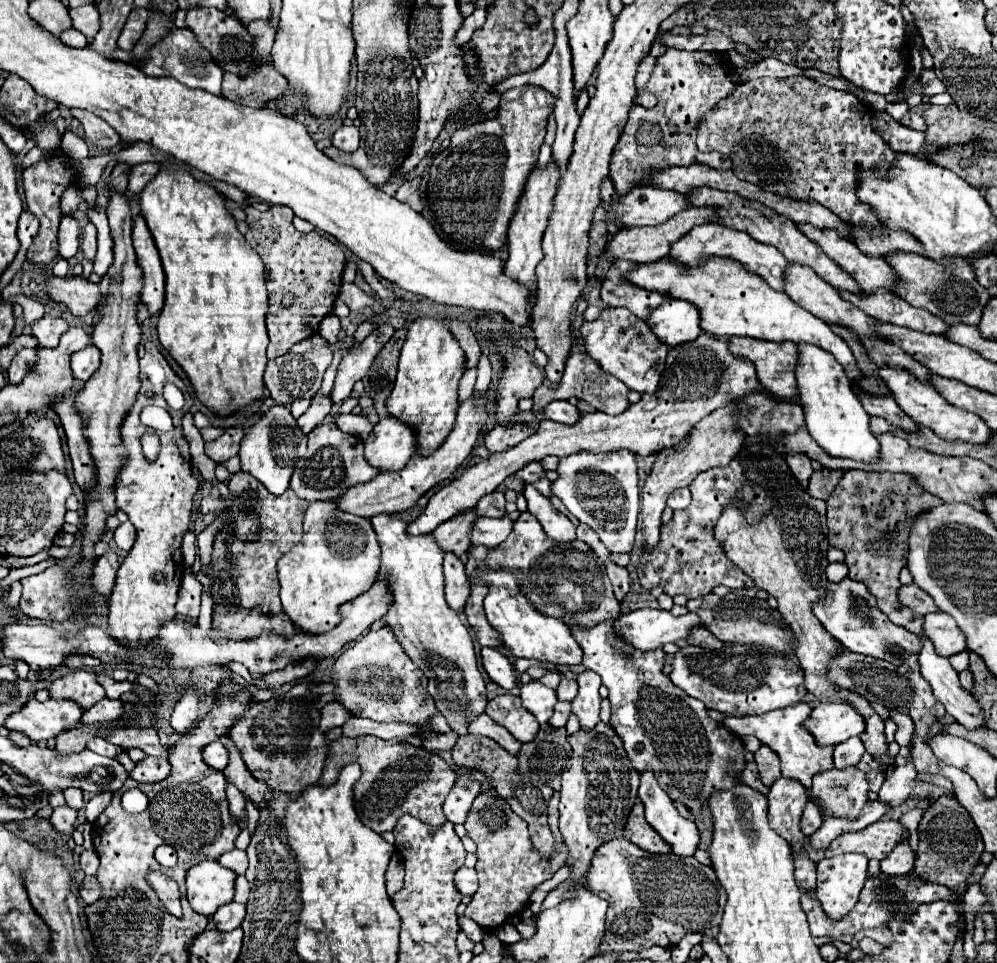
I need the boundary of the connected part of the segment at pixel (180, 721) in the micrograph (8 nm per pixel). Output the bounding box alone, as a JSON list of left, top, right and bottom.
[171,687,199,733]

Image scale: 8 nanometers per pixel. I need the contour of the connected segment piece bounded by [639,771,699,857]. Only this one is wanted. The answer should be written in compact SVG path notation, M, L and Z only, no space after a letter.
M641 771L639 797L645 805L649 825L673 847L675 855L693 855L699 845L697 825L679 815L671 797L659 787L653 771Z

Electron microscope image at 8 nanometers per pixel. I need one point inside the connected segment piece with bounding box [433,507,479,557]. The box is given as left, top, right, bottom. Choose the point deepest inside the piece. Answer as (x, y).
(454, 535)

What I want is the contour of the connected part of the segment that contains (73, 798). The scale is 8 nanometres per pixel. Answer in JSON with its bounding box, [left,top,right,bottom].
[63,787,83,809]

